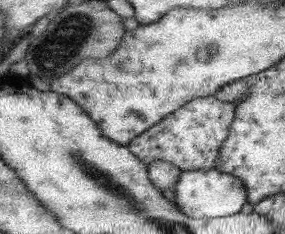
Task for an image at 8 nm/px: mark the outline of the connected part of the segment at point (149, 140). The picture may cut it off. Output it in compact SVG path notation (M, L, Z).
M213 95L192 98L185 102L176 111L145 129L140 135L133 137L127 145L130 153L144 162L146 167L149 161L165 161L175 165L180 170L207 170L214 168L217 149L220 142L226 137L229 125L234 119L234 105L218 101Z

